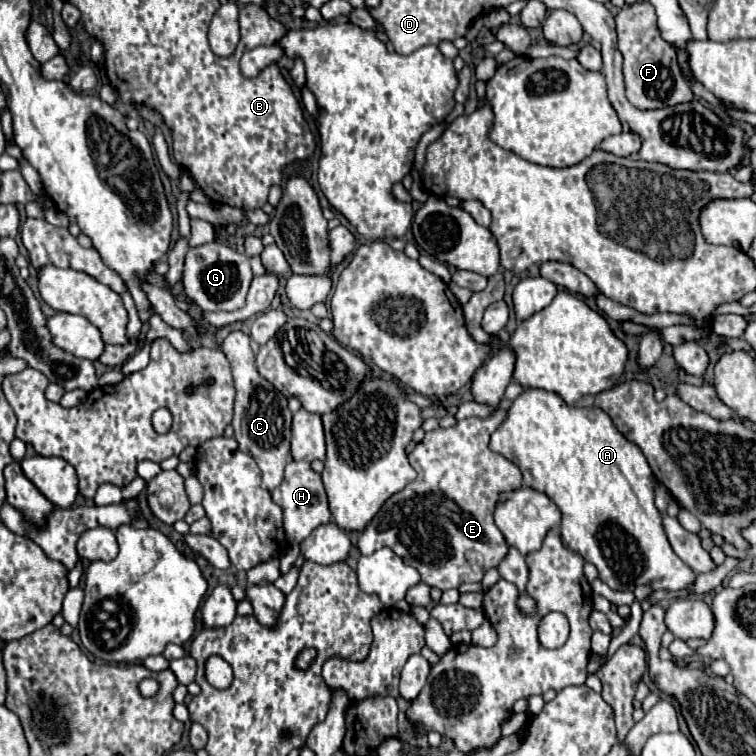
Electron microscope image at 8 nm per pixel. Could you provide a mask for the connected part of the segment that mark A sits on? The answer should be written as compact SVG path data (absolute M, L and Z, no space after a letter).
M525 388L521 396L517 396L511 404L511 408L507 410L507 418L505 422L491 434L491 442L489 448L501 456L505 456L509 462L515 462L523 474L523 486L545 492L561 510L561 538L565 542L565 546L577 554L581 554L585 558L585 562L591 562L597 566L599 570L599 578L609 584L613 590L633 590L639 584L649 584L649 586L659 586L665 590L683 590L687 586L691 586L695 582L695 572L673 552L665 530L663 530L663 516L661 512L655 508L653 504L653 490L655 490L655 478L653 472L649 468L649 464L645 462L645 456L641 454L641 448L635 442L629 442L615 426L613 420L609 418L609 414L605 414L601 408L585 408L585 406L567 406L557 394L547 392L547 390L537 390L537 388Z

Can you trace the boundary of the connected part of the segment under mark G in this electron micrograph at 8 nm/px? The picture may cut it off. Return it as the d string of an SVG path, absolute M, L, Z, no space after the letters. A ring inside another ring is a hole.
M211 242L197 248L189 248L183 270L185 296L197 304L201 310L239 310L245 306L245 296L251 284L251 266L245 254L221 244Z

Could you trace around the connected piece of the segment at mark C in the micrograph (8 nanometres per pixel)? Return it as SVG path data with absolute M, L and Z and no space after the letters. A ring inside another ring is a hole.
M231 332L223 344L223 354L227 356L233 380L235 380L235 416L233 416L233 428L235 428L235 440L239 442L239 450L245 454L251 454L257 462L257 466L263 472L263 488L275 490L283 482L283 470L285 464L291 460L289 454L289 440L291 440L291 410L287 406L287 398L275 390L271 382L261 378L261 374L255 368L255 354L251 350L251 338L245 332Z

